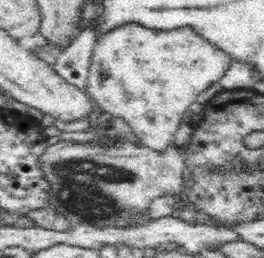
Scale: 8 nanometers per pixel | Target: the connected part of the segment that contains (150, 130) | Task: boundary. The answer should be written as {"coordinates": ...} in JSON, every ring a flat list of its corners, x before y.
{"coordinates":[[134,23,125,24,123,27,116,27,115,30,97,37,96,44,94,44,94,48,92,48,88,80,86,80,84,90,99,111,109,112,117,118,124,118,125,122,130,126,131,133,139,139,141,145,152,148,157,152,163,152,173,142,178,126,184,121,182,116,184,116,184,112,188,110,188,106,196,102,196,98,198,98,200,92,204,92,206,88,210,88,214,82,218,82,220,78,224,76,224,73,230,66,230,62,231,60,228,60,228,56,224,56,224,52,220,52,218,48,212,48,212,44,200,40,194,32,190,32,190,27,180,28,180,30,176,30,176,32,152,32,152,30,148,30,146,27,140,27]]}

